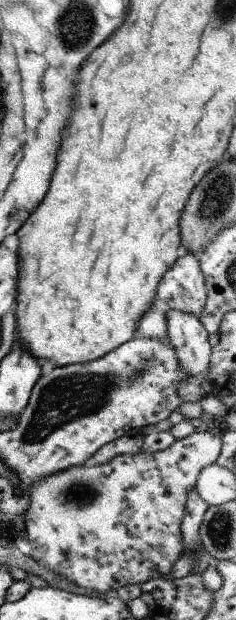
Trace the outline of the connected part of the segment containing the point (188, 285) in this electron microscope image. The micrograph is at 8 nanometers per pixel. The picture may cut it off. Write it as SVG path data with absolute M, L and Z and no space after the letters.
M182 251L176 263L159 280L157 299L169 309L199 318L206 303L206 284L196 254Z

